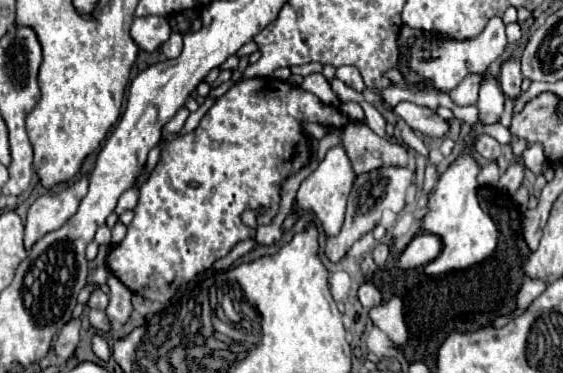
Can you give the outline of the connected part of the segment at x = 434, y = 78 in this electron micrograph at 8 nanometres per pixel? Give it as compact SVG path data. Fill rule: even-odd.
M491 18L479 36L467 38L467 40L445 38L439 34L431 36L431 34L425 34L417 28L403 24L403 28L399 30L397 46L399 46L401 56L405 56L409 52L407 68L411 72L415 72L419 78L423 78L423 82L429 84L431 88L449 92L469 74L469 64L471 64L471 72L483 74L487 70L487 66L503 54L503 50L507 46L507 36L505 36L505 24L501 18ZM409 40L413 40L413 44L409 44Z

